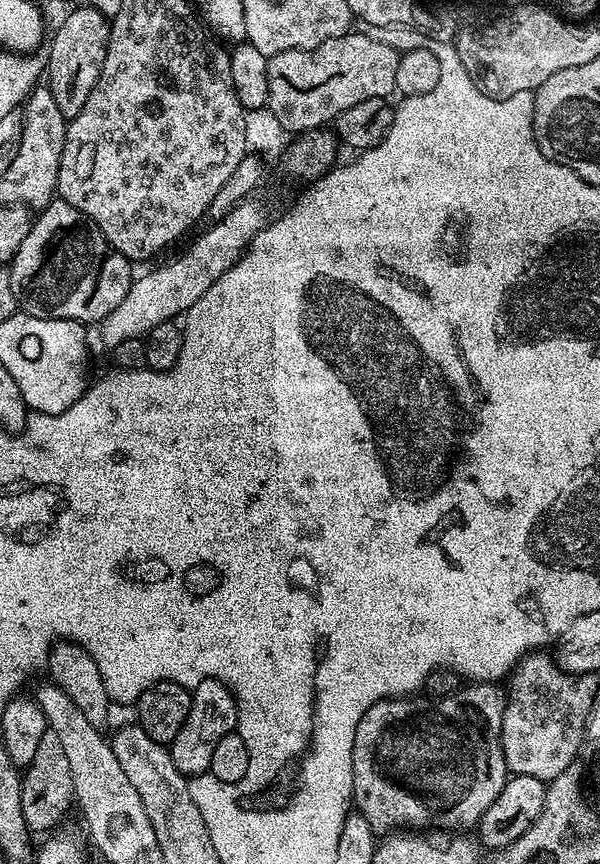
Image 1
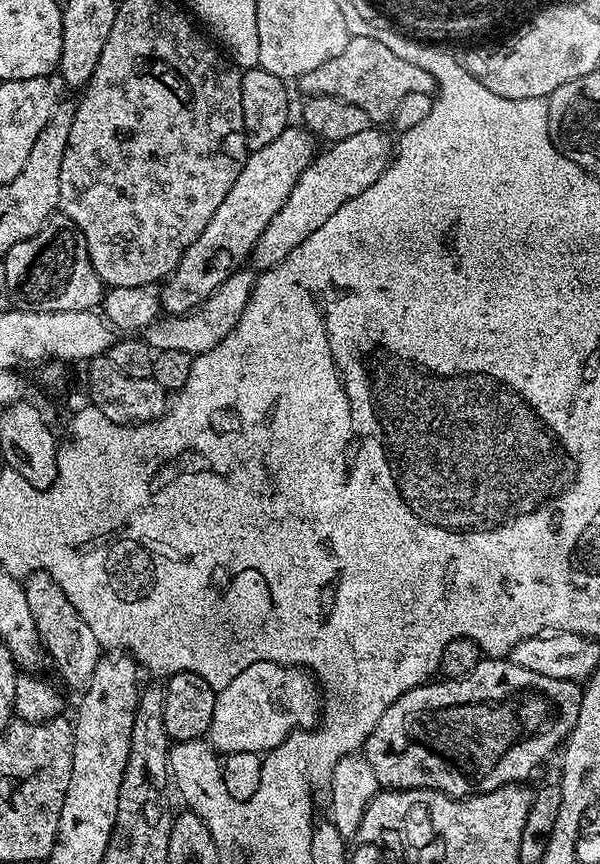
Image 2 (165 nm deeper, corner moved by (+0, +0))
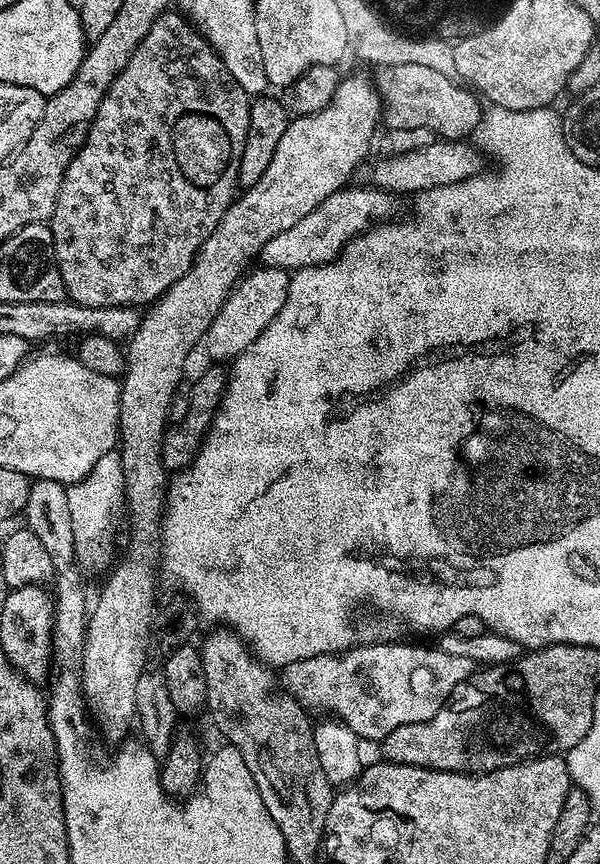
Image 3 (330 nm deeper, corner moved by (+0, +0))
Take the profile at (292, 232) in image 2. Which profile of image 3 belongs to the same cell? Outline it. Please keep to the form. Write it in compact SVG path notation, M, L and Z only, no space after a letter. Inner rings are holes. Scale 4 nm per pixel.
M436 138L432 145L423 146L422 149L410 150L401 156L385 156L377 160L377 164L372 168L371 183L383 192L393 194L429 192L438 186L450 186L454 182L462 182L485 171L486 168L485 157L475 143L439 138Z

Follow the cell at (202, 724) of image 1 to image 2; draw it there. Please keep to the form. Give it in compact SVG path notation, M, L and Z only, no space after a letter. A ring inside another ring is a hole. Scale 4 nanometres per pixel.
M269 660L254 662L254 666L246 666L246 670L238 674L238 678L217 691L214 716L208 727L206 740L220 754L267 754L280 745L290 733L311 725L315 712L317 715L318 684L305 669L275 664Z

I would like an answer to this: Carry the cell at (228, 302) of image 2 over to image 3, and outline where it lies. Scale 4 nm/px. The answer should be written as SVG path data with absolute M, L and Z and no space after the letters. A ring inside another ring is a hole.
M261 265L242 276L222 310L211 320L204 339L209 356L218 364L230 362L245 352L254 339L274 320L285 304L291 275L285 268Z

